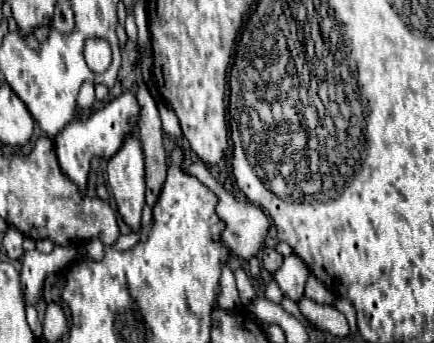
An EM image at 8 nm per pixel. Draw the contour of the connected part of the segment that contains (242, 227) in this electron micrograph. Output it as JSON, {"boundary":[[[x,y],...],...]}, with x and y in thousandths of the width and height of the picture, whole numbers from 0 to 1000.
{"boundary":[[[461,466],[442,475],[431,490],[431,504],[452,516],[479,548],[486,548],[486,554],[495,560],[495,571],[505,577],[495,612],[500,612],[505,641],[518,653],[514,671],[509,671],[509,700],[514,700],[514,711],[523,717],[523,729],[528,729],[537,746],[560,752],[560,758],[574,758],[574,752],[592,746],[592,735],[597,735],[597,723],[606,717],[606,700],[611,700],[611,688],[615,688],[615,671],[620,671],[620,636],[611,630],[611,618],[606,618],[597,601],[583,601],[578,589],[551,589],[551,583],[541,583],[541,571],[537,571],[532,560],[523,560],[523,551],[505,536],[486,510],[477,484]]]}

